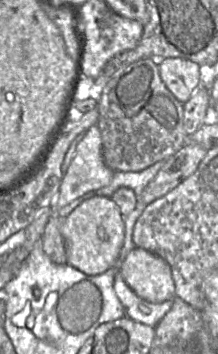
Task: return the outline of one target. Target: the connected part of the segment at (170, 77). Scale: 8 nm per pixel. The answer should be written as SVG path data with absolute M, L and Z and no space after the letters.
M167 58L159 65L159 72L167 89L185 104L200 86L199 68L187 59Z

